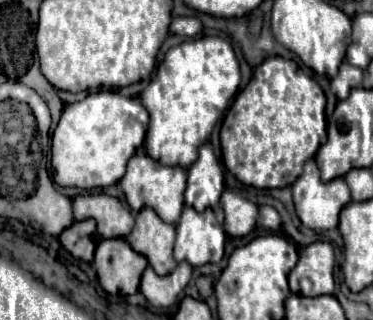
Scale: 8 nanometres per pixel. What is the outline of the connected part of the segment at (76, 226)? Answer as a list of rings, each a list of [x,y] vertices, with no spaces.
[[[85,219],[85,221],[75,221],[71,227],[67,227],[59,235],[59,241],[73,257],[83,261],[93,261],[93,253],[101,237],[95,229],[95,221]]]

